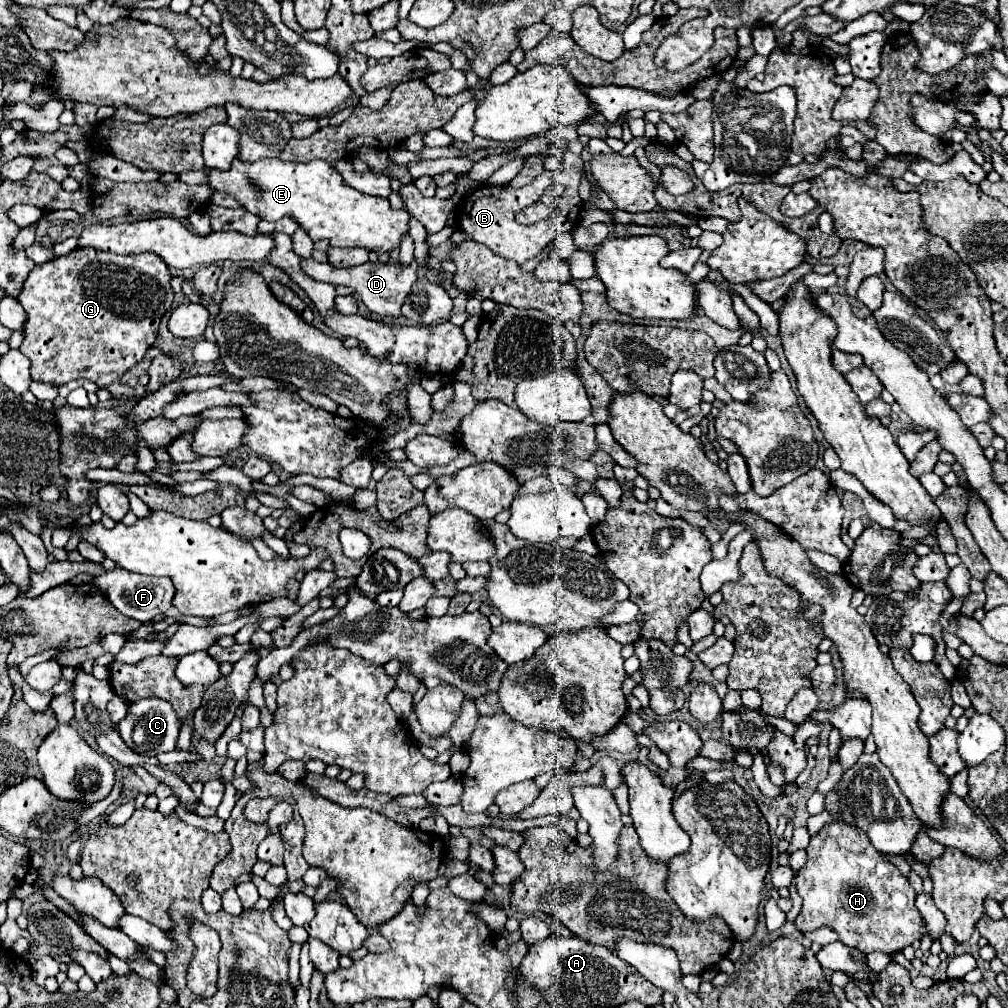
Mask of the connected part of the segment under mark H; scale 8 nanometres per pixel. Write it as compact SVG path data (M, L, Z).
M829 823L819 833L811 835L811 843L807 845L807 863L799 869L795 877L797 893L803 899L803 907L799 917L795 919L795 927L801 933L815 931L819 927L831 927L839 939L855 947L863 953L881 951L893 955L903 947L911 945L913 941L921 939L921 913L915 907L915 891L909 885L907 877L899 873L899 869L889 863L871 843L869 837L847 823Z

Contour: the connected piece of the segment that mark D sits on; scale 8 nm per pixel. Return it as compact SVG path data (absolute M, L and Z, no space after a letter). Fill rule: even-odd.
M303 259L301 267L317 281L329 283L329 285L343 285L353 289L353 293L365 303L369 311L375 311L377 315L385 317L399 317L401 315L401 305L403 299L411 293L411 285L417 283L419 279L419 261L413 259L409 265L401 263L363 263L359 267L347 267L347 269L337 269L329 263L317 263L315 259Z

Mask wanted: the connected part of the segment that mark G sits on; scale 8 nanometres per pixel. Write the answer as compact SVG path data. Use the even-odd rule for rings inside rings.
M77 247L65 257L35 265L25 281L21 295L17 297L27 313L23 329L25 339L19 351L31 359L31 377L35 381L51 383L57 387L85 377L99 387L109 387L125 371L143 361L147 349L155 343L161 317L173 305L173 289L169 281L169 267L165 261L161 261L161 257L155 257L153 253L115 255Z

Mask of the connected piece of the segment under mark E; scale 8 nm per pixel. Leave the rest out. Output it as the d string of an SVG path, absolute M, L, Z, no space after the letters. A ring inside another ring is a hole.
M237 157L233 159L231 169L227 171L207 169L207 179L215 191L231 195L233 199L239 201L241 207L255 213L257 217L267 219L267 221L279 221L281 217L293 217L313 241L329 241L331 247L365 247L365 249L391 251L393 247L399 247L401 235L407 233L409 229L409 213L405 209L393 211L389 207L389 199L365 195L345 185L341 173L337 173L335 167L329 165L327 161L291 163L283 159L259 159L255 163L247 163Z

